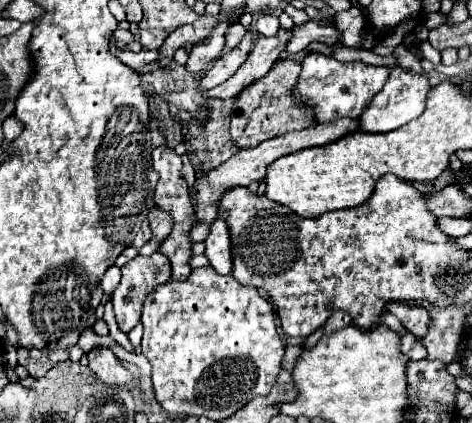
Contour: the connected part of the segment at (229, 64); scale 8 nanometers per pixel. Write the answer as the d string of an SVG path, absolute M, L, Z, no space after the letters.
M247 29L247 35L241 39L241 43L227 51L223 57L219 57L217 61L213 61L211 69L205 73L205 77L199 81L201 83L201 91L207 91L207 89L213 89L217 85L221 85L223 81L227 81L231 75L235 75L235 71L241 67L241 63L247 59L249 51L251 51L251 45L253 45L253 31Z

